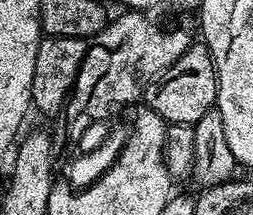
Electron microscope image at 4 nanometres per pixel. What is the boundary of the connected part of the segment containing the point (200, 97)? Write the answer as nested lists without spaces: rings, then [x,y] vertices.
[[[191,44],[180,60],[173,62],[161,75],[160,81],[149,82],[144,91],[145,105],[155,110],[168,124],[198,122],[204,112],[215,109],[217,101],[218,73],[212,56],[202,44]]]

